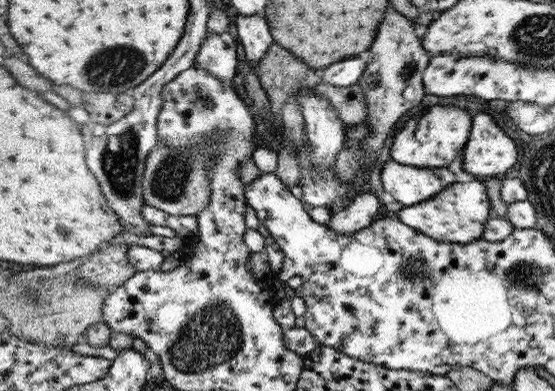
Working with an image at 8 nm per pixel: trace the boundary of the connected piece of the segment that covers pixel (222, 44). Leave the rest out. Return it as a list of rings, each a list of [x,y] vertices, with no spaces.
[[[229,33],[207,34],[202,41],[201,51],[194,67],[208,70],[212,76],[220,78],[222,82],[232,80],[234,71],[238,67],[236,49],[238,47]]]

